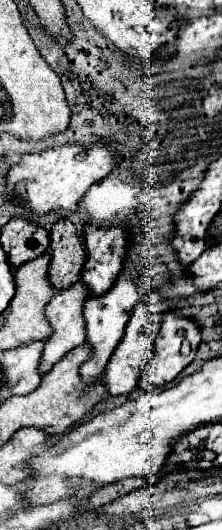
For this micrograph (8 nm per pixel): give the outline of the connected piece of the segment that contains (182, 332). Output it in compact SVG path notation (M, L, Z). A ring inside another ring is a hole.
M175 311L165 313L165 315L163 315L161 331L159 331L159 335L157 335L157 339L155 339L155 353L153 353L153 357L147 361L147 365L143 367L143 373L141 373L141 379L139 379L141 391L153 393L153 391L157 391L159 387L171 383L171 381L195 359L195 353L197 353L199 343L201 343L201 329L197 327L195 321L177 317Z

